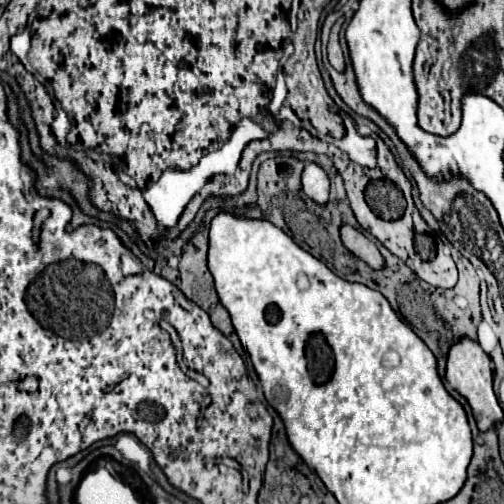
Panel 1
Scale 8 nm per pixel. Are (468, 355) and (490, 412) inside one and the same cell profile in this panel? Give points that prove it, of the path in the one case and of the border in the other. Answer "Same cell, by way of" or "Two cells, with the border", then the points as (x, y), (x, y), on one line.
Same cell, by way of (476, 384)

